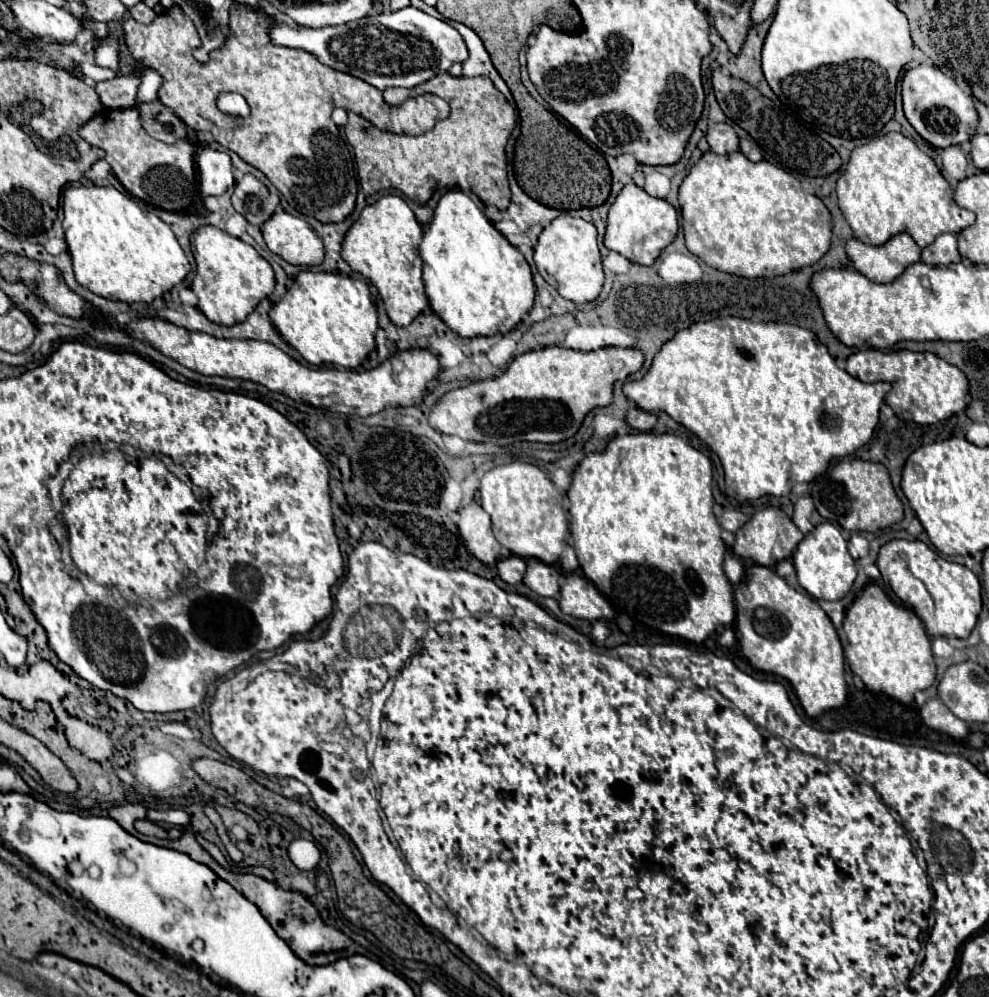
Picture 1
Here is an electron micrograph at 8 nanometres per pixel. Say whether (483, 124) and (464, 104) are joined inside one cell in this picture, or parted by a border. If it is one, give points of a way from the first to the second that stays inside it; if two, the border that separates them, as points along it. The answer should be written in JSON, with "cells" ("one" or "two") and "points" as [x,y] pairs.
{"cells":"one","points":[[470,118]]}

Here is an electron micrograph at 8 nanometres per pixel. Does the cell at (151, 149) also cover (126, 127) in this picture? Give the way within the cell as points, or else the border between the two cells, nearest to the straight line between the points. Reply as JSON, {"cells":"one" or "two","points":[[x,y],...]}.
{"cells":"one","points":[[137,141]]}

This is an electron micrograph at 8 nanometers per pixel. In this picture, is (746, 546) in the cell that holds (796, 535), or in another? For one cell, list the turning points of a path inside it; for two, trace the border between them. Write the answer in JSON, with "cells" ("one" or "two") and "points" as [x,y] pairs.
{"cells":"one","points":[[774,528],[763,551]]}

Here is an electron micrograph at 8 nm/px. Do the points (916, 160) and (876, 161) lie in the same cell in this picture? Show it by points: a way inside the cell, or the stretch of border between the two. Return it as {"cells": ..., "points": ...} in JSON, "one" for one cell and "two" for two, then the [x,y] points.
{"cells":"one","points":[[901,170]]}

